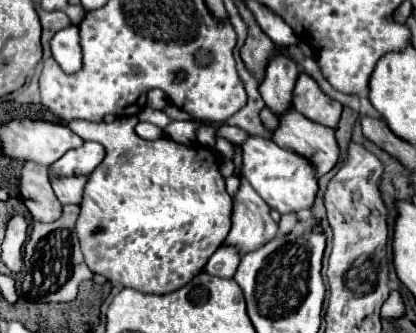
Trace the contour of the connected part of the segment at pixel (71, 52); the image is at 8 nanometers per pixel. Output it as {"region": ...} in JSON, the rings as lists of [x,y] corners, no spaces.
{"region":[[[69,26],[59,30],[51,38],[51,52],[63,72],[73,74],[81,68],[81,46],[79,46],[79,30],[77,26]]]}

